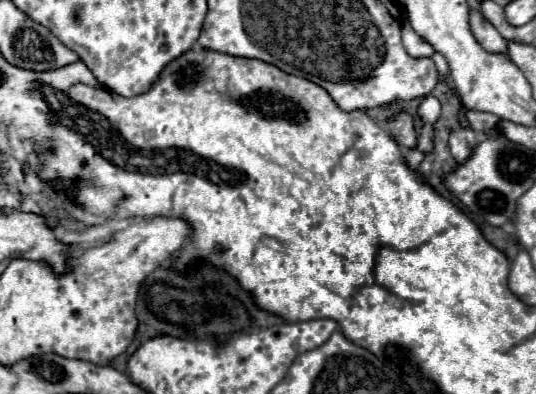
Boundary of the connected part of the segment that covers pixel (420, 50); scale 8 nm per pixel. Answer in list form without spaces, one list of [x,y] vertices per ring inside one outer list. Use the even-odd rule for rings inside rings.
[[[407,22],[401,28],[401,36],[403,36],[403,46],[411,56],[431,56],[435,52],[433,46],[429,42],[425,42]]]

